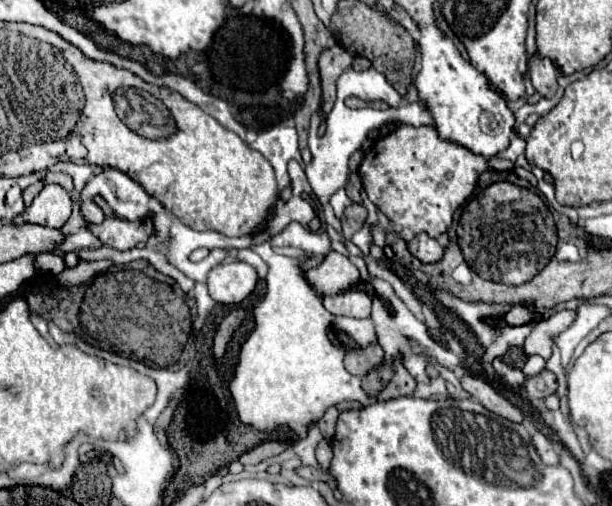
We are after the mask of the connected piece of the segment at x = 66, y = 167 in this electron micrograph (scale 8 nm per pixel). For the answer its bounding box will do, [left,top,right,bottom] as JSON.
[48,163,100,201]

